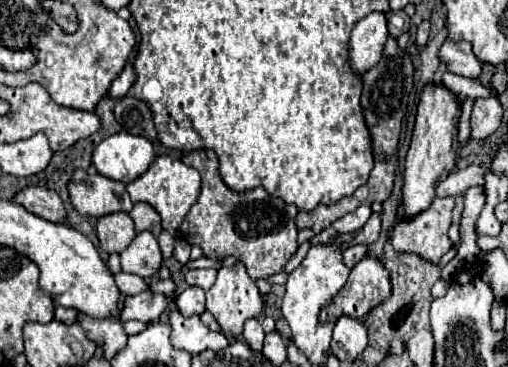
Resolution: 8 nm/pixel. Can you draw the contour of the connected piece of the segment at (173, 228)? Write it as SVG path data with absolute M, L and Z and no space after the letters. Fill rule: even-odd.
M160 155L152 161L152 165L148 167L148 171L144 175L140 175L136 181L126 185L126 191L130 193L132 203L150 203L162 217L162 227L172 235L178 237L180 235L180 225L186 217L186 213L190 211L190 207L194 205L198 191L200 191L200 175L194 167L184 165L180 159L172 159L168 155Z

